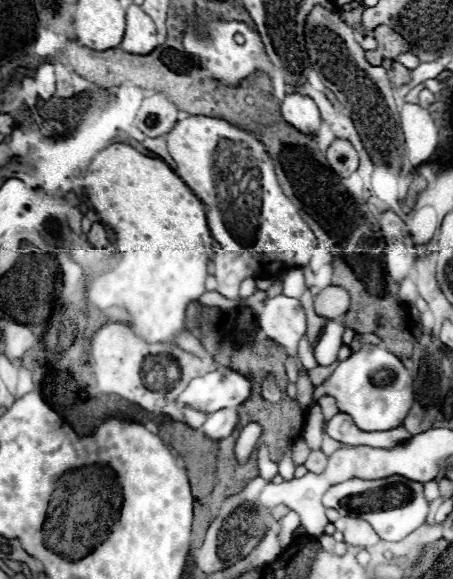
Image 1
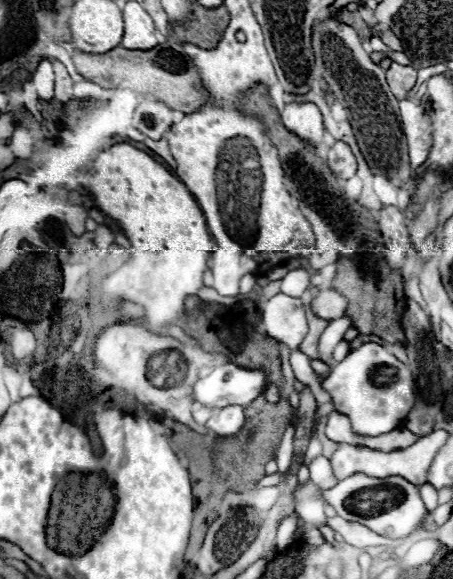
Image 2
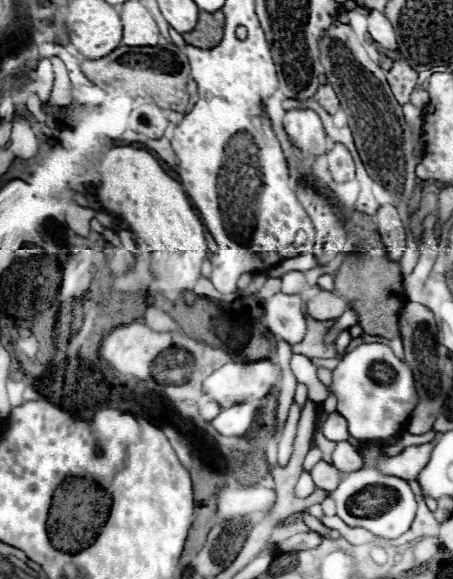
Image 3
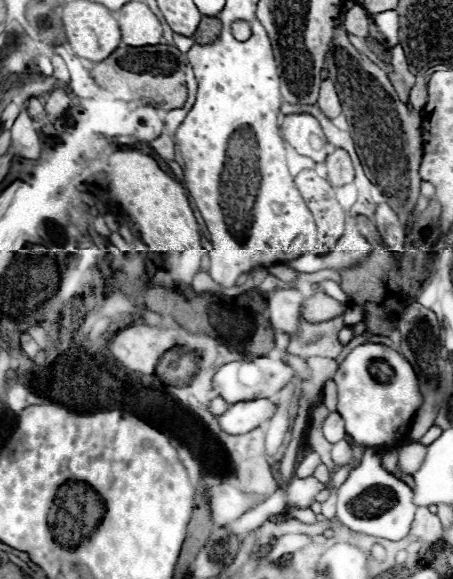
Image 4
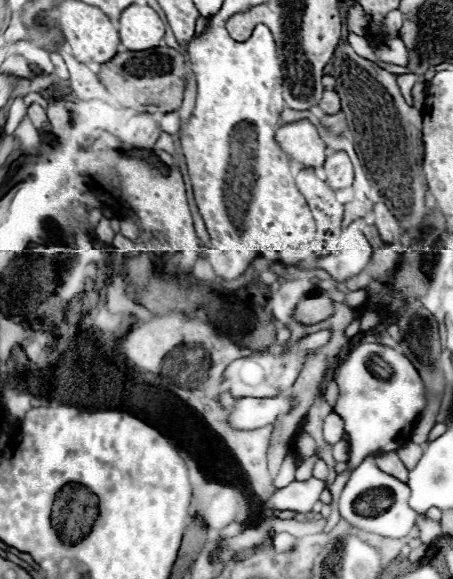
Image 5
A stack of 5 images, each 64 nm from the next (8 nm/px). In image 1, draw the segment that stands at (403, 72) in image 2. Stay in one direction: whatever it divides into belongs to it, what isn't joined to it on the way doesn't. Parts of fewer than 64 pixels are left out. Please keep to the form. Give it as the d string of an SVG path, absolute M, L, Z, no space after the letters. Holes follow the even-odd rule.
M394 62L392 70L390 70L390 80L392 80L394 84L404 84L404 82L410 80L410 70L404 68L400 62Z

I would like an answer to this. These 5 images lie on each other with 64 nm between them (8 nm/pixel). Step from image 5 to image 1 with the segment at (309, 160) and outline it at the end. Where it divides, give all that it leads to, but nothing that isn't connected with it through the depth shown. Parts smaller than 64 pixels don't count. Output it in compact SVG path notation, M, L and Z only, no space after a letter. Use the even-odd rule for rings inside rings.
M286 94L282 100L282 116L288 124L304 134L316 134L320 126L320 112L312 98L304 94Z

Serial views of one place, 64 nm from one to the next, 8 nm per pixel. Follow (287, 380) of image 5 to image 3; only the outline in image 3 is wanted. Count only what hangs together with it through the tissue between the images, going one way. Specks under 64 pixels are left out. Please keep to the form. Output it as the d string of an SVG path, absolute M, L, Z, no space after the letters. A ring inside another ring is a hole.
M268 360L240 364L228 362L210 374L202 390L212 400L224 406L234 406L236 402L250 402L264 398L280 382L280 368Z

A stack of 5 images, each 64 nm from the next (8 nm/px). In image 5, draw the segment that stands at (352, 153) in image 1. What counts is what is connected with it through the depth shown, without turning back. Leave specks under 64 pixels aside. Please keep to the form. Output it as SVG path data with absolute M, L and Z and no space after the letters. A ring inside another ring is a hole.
M346 152L330 154L324 162L324 170L326 170L326 182L334 190L348 188L354 182L354 170Z

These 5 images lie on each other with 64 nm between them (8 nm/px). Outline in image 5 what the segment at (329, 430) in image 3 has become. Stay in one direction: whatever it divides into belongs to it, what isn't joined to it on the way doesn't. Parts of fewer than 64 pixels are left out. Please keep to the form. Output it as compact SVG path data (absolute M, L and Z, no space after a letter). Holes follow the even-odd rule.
M332 412L324 420L324 440L328 444L336 444L342 438L344 438L344 422L336 412Z

